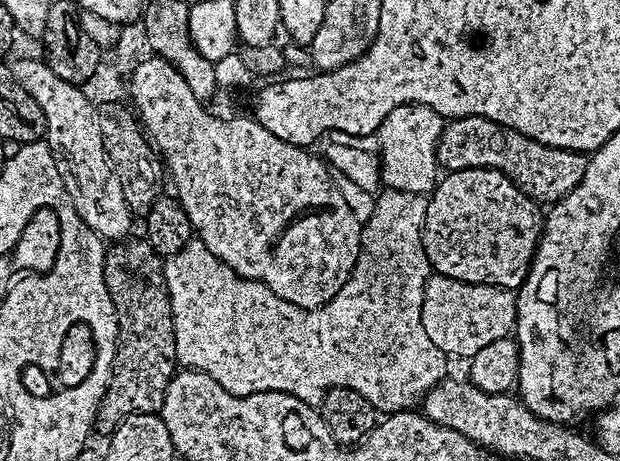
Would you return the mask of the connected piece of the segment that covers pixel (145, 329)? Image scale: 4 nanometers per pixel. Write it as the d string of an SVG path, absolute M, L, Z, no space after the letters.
M125 239L107 246L104 255L104 278L106 291L110 291L110 299L116 308L120 337L116 340L116 354L112 364L112 374L108 380L106 391L102 395L100 405L96 408L95 432L110 435L130 415L139 413L159 414L166 399L168 384L178 372L176 360L176 340L174 339L174 319L172 318L172 304L164 278L164 261L152 249L151 243L145 239L132 241Z

